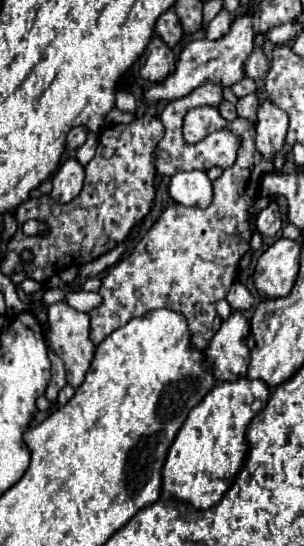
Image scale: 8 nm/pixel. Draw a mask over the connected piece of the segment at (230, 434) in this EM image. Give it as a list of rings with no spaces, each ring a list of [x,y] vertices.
[[[225,381],[217,385],[197,407],[191,409],[163,465],[163,499],[187,501],[195,509],[209,509],[223,499],[227,489],[233,485],[239,469],[243,467],[247,455],[245,431],[255,417],[251,405],[257,399],[263,405],[269,399],[269,387],[263,381]]]

